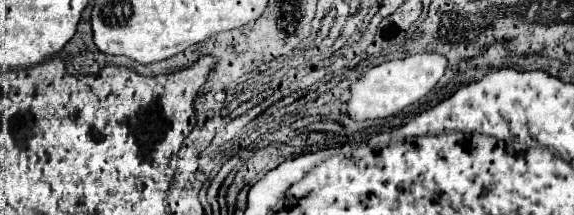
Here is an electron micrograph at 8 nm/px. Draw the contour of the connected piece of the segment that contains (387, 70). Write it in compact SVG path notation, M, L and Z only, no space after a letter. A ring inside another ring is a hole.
M423 52L415 56L407 56L401 60L383 62L371 68L361 80L351 86L351 94L347 100L347 114L355 120L367 118L387 118L401 112L405 106L421 100L429 90L435 88L441 76L447 72L447 58L435 52Z

